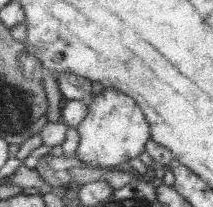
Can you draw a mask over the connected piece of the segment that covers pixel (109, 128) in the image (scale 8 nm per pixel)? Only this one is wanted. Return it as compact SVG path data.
M113 87L104 88L102 93L94 96L87 105L86 117L76 129L80 138L76 158L93 168L121 166L130 162L145 151L146 142L151 139L149 123L141 107L129 95Z

